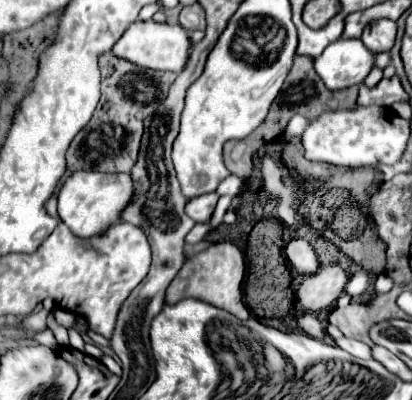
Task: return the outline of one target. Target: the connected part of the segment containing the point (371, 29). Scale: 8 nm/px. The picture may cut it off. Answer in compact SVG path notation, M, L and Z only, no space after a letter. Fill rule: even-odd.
M374 20L362 34L362 42L372 52L390 52L396 40L396 22L394 20Z

